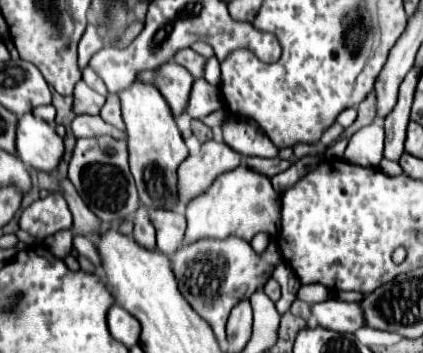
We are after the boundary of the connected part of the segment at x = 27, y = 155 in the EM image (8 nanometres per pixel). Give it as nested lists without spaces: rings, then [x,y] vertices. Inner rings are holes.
[[[31,113],[19,117],[17,155],[25,165],[43,173],[51,173],[57,169],[63,153],[63,139],[47,121],[35,119]]]

